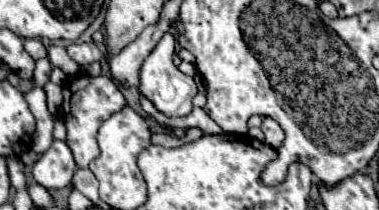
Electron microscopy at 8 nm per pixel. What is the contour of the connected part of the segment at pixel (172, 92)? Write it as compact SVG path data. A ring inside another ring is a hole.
M167 31L161 41L157 43L157 47L151 51L151 55L143 61L141 73L139 73L139 93L149 99L157 111L161 111L167 117L183 117L189 115L193 105L193 97L197 95L197 87L193 77L183 75L175 65L173 65L173 53L175 53L175 37Z

